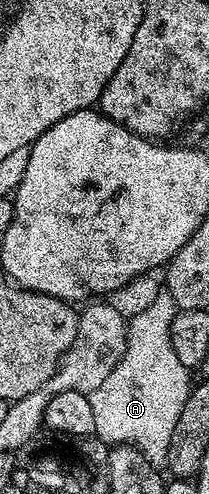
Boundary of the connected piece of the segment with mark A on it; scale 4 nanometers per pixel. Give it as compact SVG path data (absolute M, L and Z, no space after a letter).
M163 289L149 309L130 316L127 348L117 369L90 394L95 434L108 445L133 445L153 465L166 460L169 437L173 437L173 429L193 386L192 372L181 365L181 357L173 350L171 326L176 314L173 297Z

